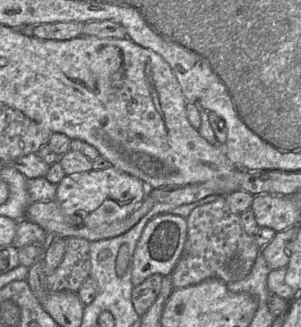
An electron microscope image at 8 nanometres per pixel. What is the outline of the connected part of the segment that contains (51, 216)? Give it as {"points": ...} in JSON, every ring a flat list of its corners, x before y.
{"points":[[147,193,143,201,127,217,99,226,88,226,80,217,65,213,56,200,31,203,26,209,24,219,39,225,50,236,63,239,78,237,92,242,113,238,127,232,150,211,155,203]]}

